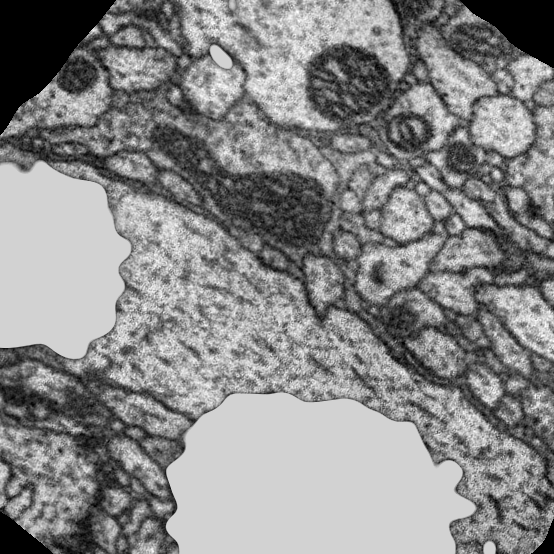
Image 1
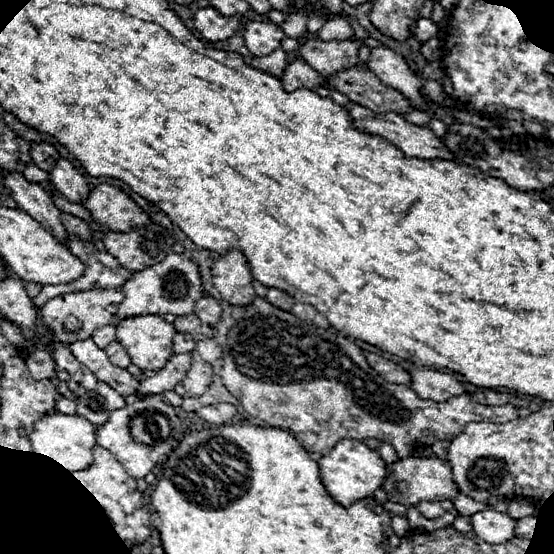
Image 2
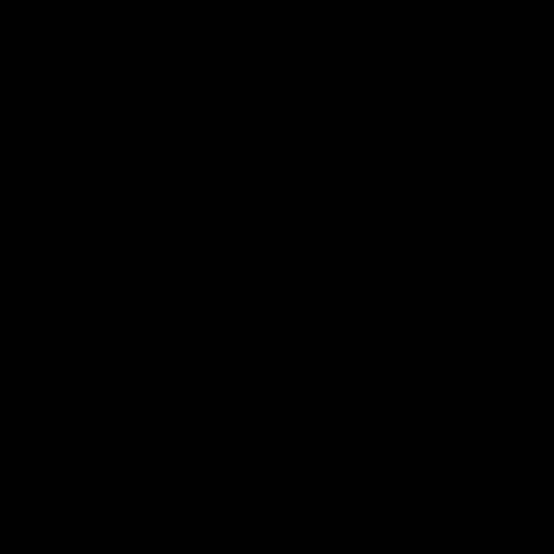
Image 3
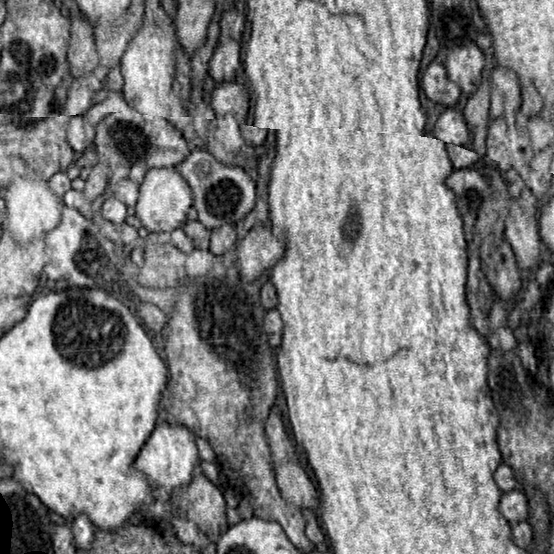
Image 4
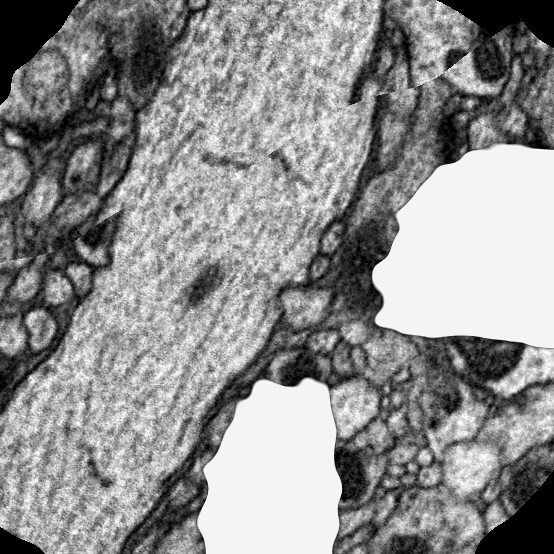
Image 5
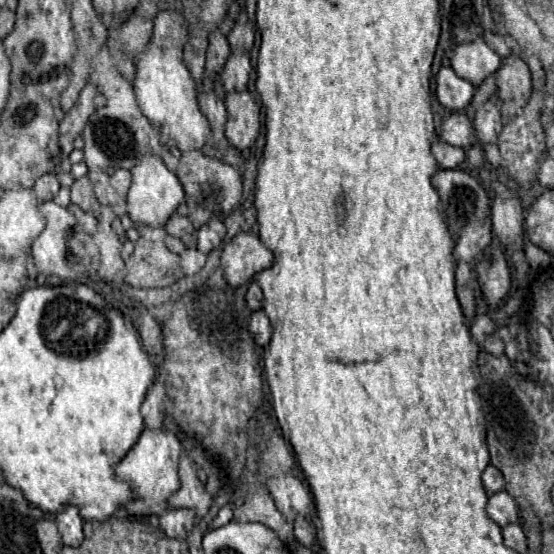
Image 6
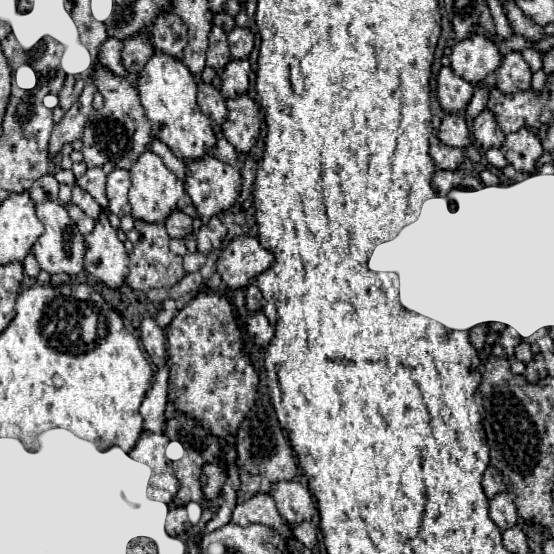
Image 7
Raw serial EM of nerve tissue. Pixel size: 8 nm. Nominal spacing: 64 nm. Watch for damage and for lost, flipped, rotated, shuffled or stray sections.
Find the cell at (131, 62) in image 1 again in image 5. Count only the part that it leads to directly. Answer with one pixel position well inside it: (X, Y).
(484, 134)

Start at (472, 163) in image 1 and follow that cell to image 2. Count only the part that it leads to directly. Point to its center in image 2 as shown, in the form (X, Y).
(95, 405)

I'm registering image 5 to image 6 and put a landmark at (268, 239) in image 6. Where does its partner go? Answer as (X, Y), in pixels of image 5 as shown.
(277, 307)

